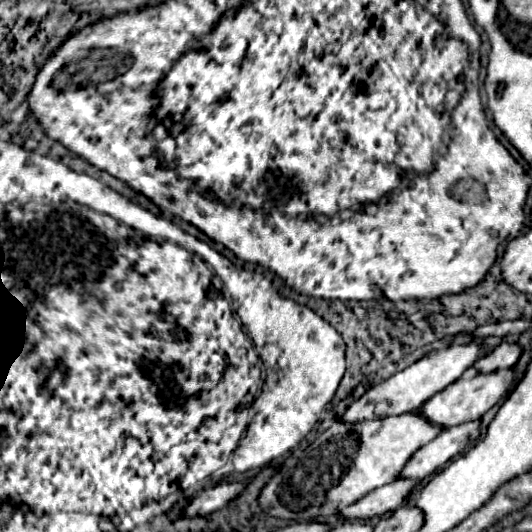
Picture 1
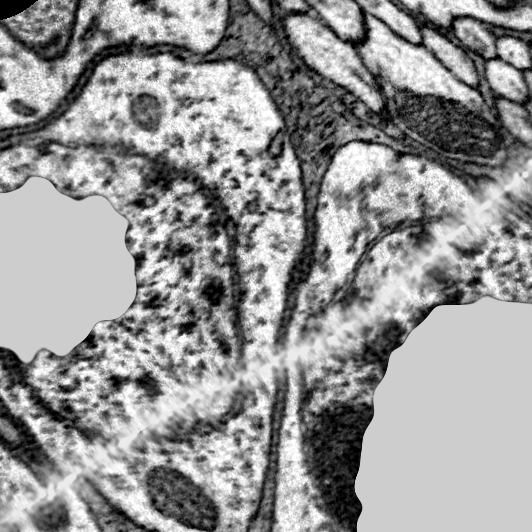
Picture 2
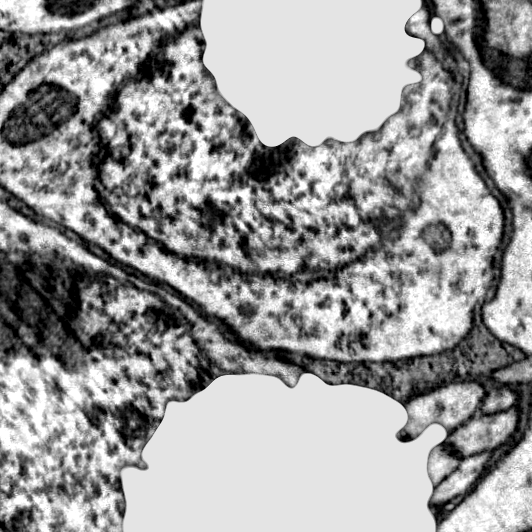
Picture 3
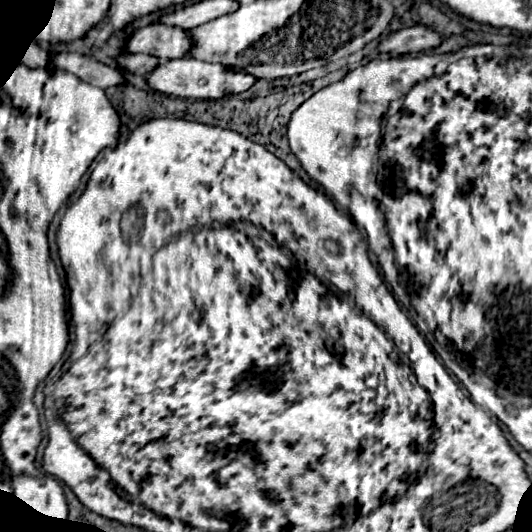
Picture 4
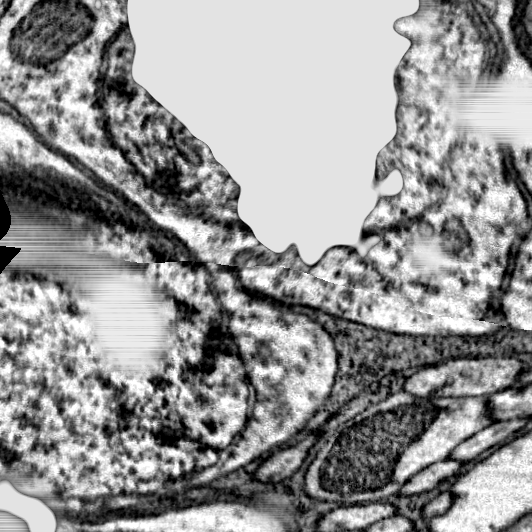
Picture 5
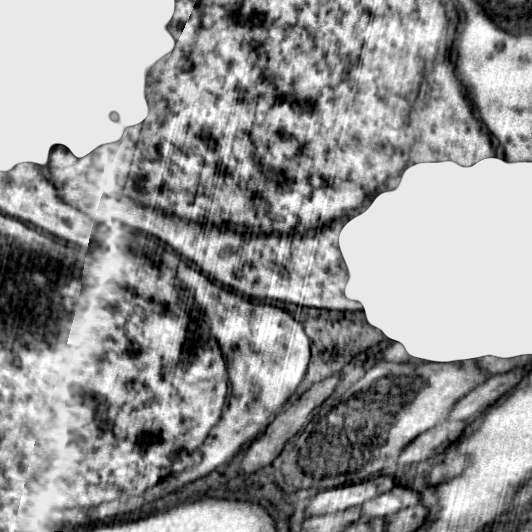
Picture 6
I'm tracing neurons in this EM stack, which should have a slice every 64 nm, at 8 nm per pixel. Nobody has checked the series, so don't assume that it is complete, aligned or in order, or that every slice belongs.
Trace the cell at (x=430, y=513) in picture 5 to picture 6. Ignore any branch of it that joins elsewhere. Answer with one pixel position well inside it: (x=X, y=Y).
(x=454, y=463)

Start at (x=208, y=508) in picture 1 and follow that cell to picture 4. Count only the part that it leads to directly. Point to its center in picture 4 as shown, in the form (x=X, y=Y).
(x=417, y=38)

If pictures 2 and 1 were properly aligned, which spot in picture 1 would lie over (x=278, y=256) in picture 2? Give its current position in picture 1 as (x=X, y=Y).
(x=285, y=266)

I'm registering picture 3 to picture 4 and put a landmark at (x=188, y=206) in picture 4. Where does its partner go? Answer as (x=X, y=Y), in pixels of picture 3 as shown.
(x=392, y=272)

